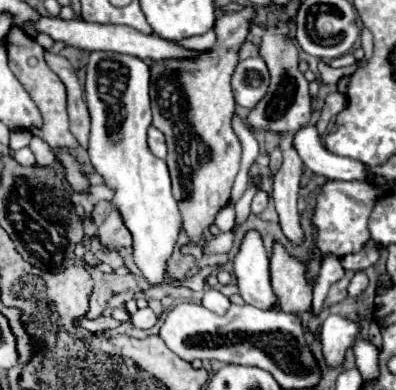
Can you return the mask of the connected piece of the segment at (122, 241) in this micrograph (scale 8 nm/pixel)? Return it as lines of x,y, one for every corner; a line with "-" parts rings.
116,211
108,215
108,219
98,227
94,237
100,241
104,251
112,251
112,249
120,251
124,247
130,247
132,243
132,239
128,237
128,229
124,229
124,223
120,221
120,213

